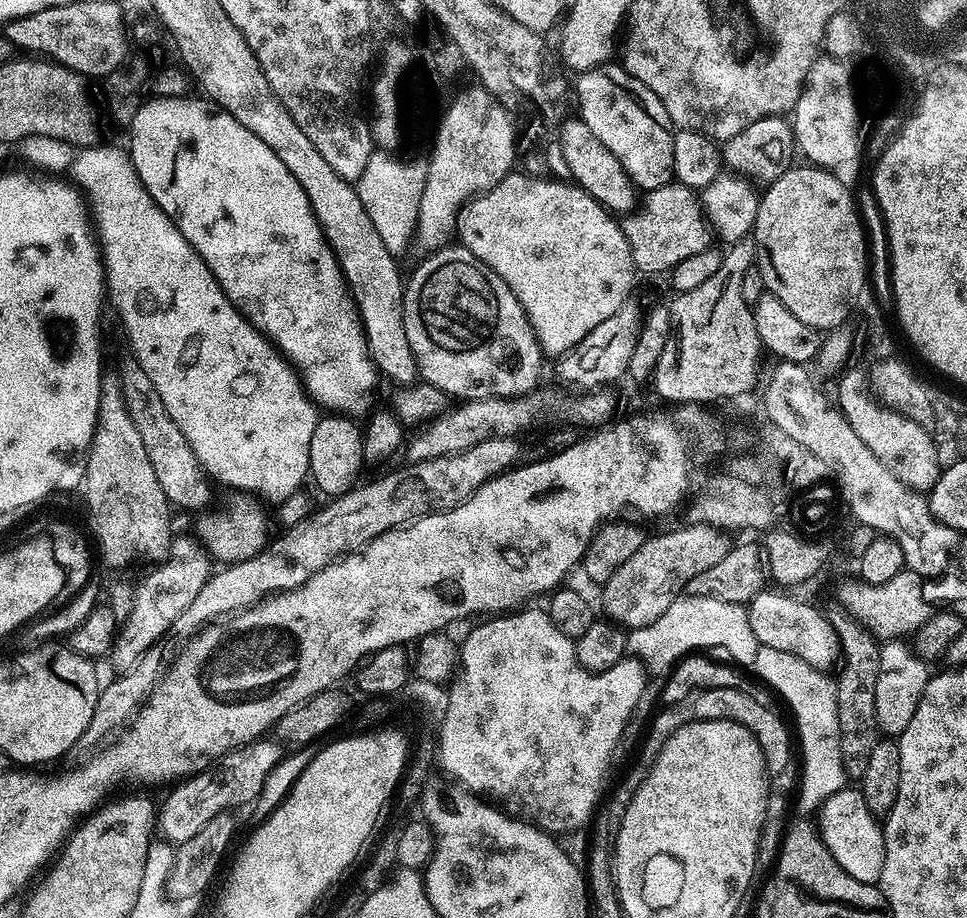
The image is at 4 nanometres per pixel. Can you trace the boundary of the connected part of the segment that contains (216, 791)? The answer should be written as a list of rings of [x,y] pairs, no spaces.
[[[261,738],[243,744],[241,748],[233,748],[207,770],[177,783],[173,787],[176,789],[165,798],[164,805],[161,803],[158,808],[158,828],[163,839],[176,846],[184,844],[194,838],[210,818],[225,815],[232,810],[228,808],[240,808],[250,803],[263,790],[264,779],[279,766],[284,756],[285,745],[279,739],[268,739]]]

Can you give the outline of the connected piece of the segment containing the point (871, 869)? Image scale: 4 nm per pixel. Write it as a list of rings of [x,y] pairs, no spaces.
[[[856,786],[839,788],[818,809],[818,831],[830,854],[858,882],[876,884],[884,865],[884,829],[881,821],[866,806],[866,798]]]

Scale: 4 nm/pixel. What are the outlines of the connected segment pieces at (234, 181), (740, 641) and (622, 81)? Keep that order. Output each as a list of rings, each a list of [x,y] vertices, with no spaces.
[[[148,98],[148,101],[145,99],[132,116],[130,155],[138,170],[138,178],[142,178],[146,190],[152,195],[156,205],[175,220],[180,227],[180,232],[186,238],[186,242],[190,242],[190,246],[200,255],[202,262],[206,262],[206,266],[214,274],[218,286],[224,291],[228,301],[244,315],[245,320],[250,321],[257,332],[267,337],[291,361],[298,373],[304,392],[321,409],[331,410],[333,413],[343,414],[349,418],[364,415],[367,417],[373,407],[371,404],[376,389],[372,386],[372,368],[366,367],[372,361],[372,356],[368,352],[368,343],[364,337],[364,323],[360,321],[360,314],[356,311],[356,302],[348,290],[348,283],[344,281],[344,276],[340,273],[340,264],[336,261],[331,246],[326,242],[318,218],[314,214],[302,186],[298,186],[294,174],[290,174],[290,170],[286,170],[286,166],[282,166],[282,158],[278,158],[278,154],[274,154],[274,150],[270,150],[270,146],[266,146],[266,142],[262,142],[262,138],[258,138],[258,134],[250,134],[250,130],[246,130],[246,126],[242,126],[242,122],[238,122],[238,118],[234,118],[229,112],[223,112],[207,98],[192,99]]]
[[[681,594],[667,607],[665,614],[655,619],[649,626],[631,629],[627,633],[626,654],[641,662],[651,675],[665,675],[673,666],[693,650],[712,650],[708,648],[720,647],[728,652],[737,665],[744,668],[753,667],[759,647],[754,630],[750,627],[748,609],[745,605],[722,602],[709,596],[690,596]]]
[[[619,63],[600,64],[579,73],[575,77],[574,94],[580,103],[579,119],[590,126],[594,138],[618,158],[622,170],[640,190],[661,188],[673,183],[674,164],[674,125],[666,106],[638,78],[634,78]]]

